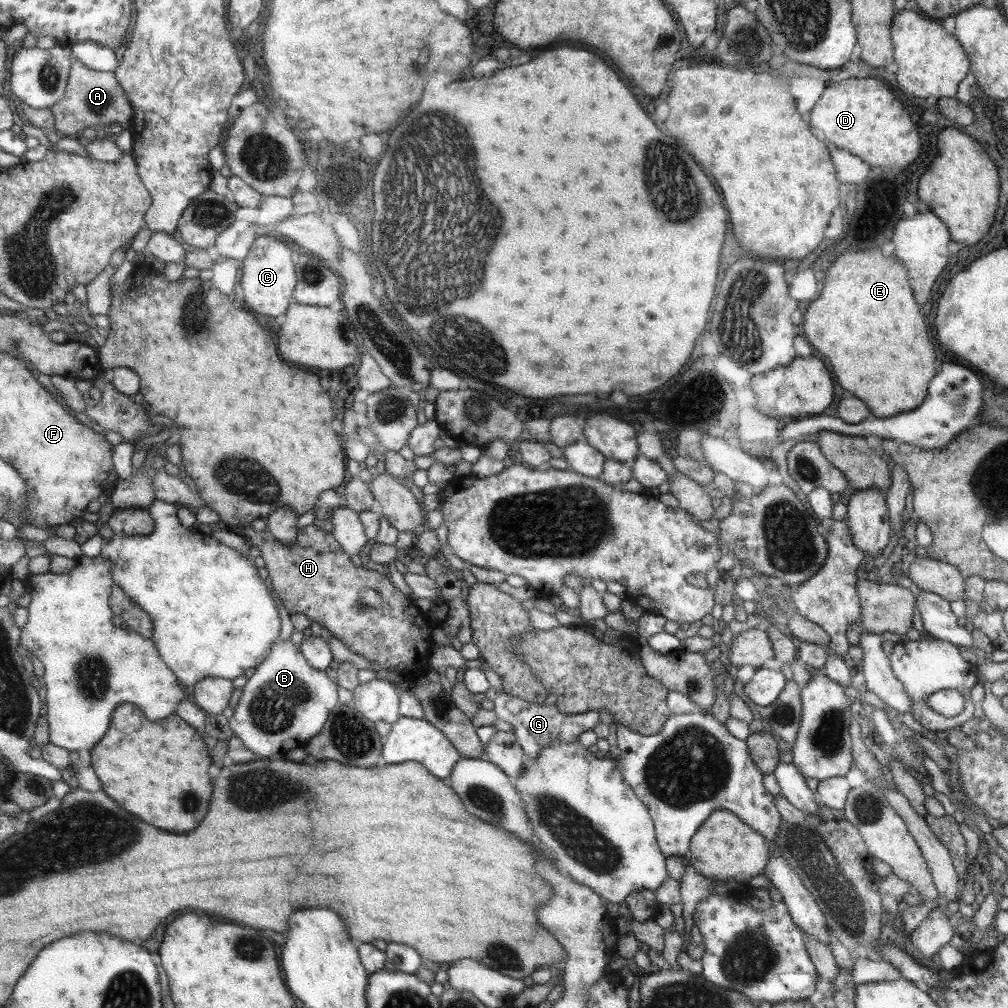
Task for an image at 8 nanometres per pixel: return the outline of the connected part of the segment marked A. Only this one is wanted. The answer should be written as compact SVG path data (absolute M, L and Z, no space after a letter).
M74 58L66 97L52 108L57 121L56 130L68 137L82 133L84 129L102 125L121 125L130 130L135 120L135 109L131 97L120 84L116 72L100 72L88 68L84 62Z

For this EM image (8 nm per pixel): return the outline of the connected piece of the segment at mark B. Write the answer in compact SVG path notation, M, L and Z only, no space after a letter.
M280 640L273 645L271 654L255 668L254 674L242 687L242 695L234 708L229 725L234 732L233 736L238 737L250 752L257 755L257 758L270 759L270 756L276 754L283 757L288 747L292 745L302 747L308 739L320 734L336 704L338 704L336 684L324 674L324 671L312 668L312 665L308 664L307 658L299 652L298 645L294 645L290 640Z

